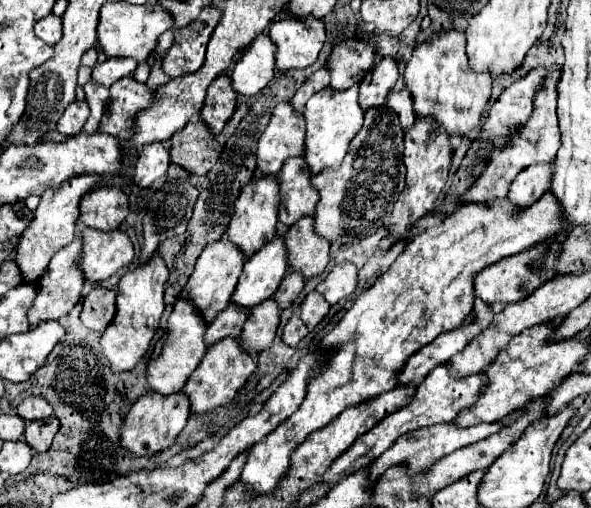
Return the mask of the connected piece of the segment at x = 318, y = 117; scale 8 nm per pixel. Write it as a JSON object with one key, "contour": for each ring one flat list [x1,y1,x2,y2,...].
{"contour":[[350,87,348,91,318,91,306,103,304,119,306,119,306,143,304,143,304,161,308,165,310,175,318,175,324,169,340,167,350,141,362,127,364,111,358,105,358,87]]}

